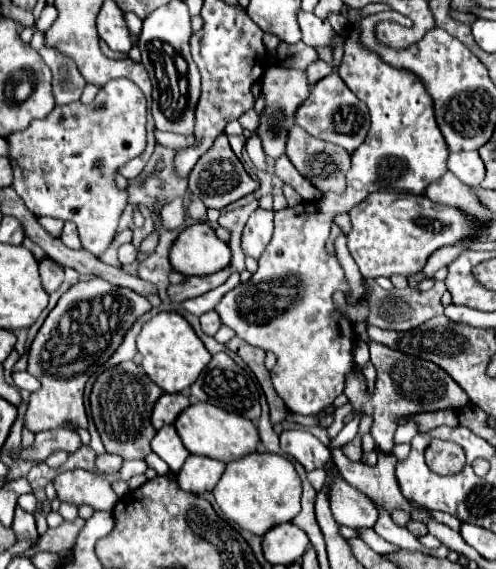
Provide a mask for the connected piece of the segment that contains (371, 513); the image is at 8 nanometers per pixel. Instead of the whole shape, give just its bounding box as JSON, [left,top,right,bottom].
[329,475,378,527]

